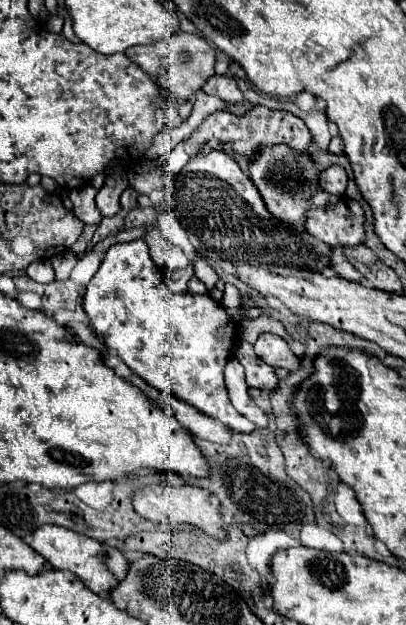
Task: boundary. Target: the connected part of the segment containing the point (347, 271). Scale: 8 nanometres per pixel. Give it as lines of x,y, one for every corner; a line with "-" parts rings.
344,261
344,263
332,263
330,269
336,275
344,277
344,279
350,279
350,281
358,281
360,279
360,273
354,269
354,265
348,265
348,261

